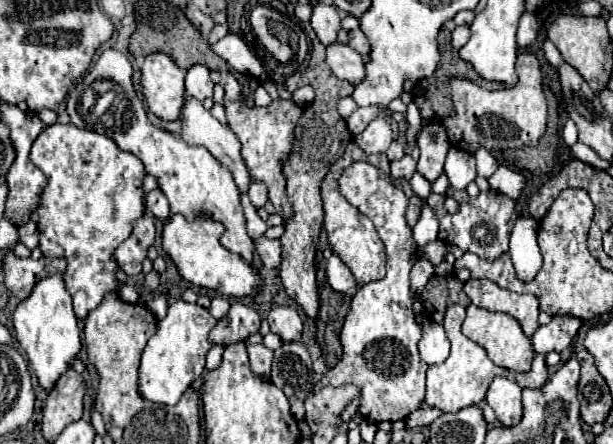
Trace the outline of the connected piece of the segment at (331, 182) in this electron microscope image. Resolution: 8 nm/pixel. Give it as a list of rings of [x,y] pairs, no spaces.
[[[349,143],[343,157],[337,159],[329,173],[325,175],[323,179],[323,185],[321,185],[321,197],[323,197],[323,209],[325,209],[325,221],[323,221],[323,229],[327,233],[327,239],[329,239],[329,245],[333,249],[333,253],[337,253],[341,257],[343,263],[347,263],[347,267],[353,271],[355,279],[357,279],[357,285],[365,285],[369,281],[377,281],[377,279],[383,279],[385,275],[385,245],[383,241],[379,239],[373,223],[363,215],[359,213],[355,207],[351,207],[347,203],[347,199],[339,193],[339,187],[337,187],[337,179],[339,175],[343,173],[345,167],[349,167],[351,163],[355,161],[365,161],[365,163],[371,163],[371,165],[377,165],[379,169],[387,169],[387,157],[385,153],[379,153],[379,155],[367,155],[357,143]]]

